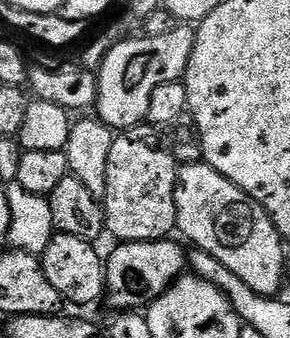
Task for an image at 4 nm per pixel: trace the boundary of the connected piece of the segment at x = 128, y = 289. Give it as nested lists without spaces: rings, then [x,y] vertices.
[[[159,238],[157,242],[122,242],[115,247],[117,250],[112,255],[107,255],[106,302],[116,306],[112,308],[127,308],[132,312],[143,311],[185,273],[186,250],[184,254],[183,248],[172,241],[168,238]]]

